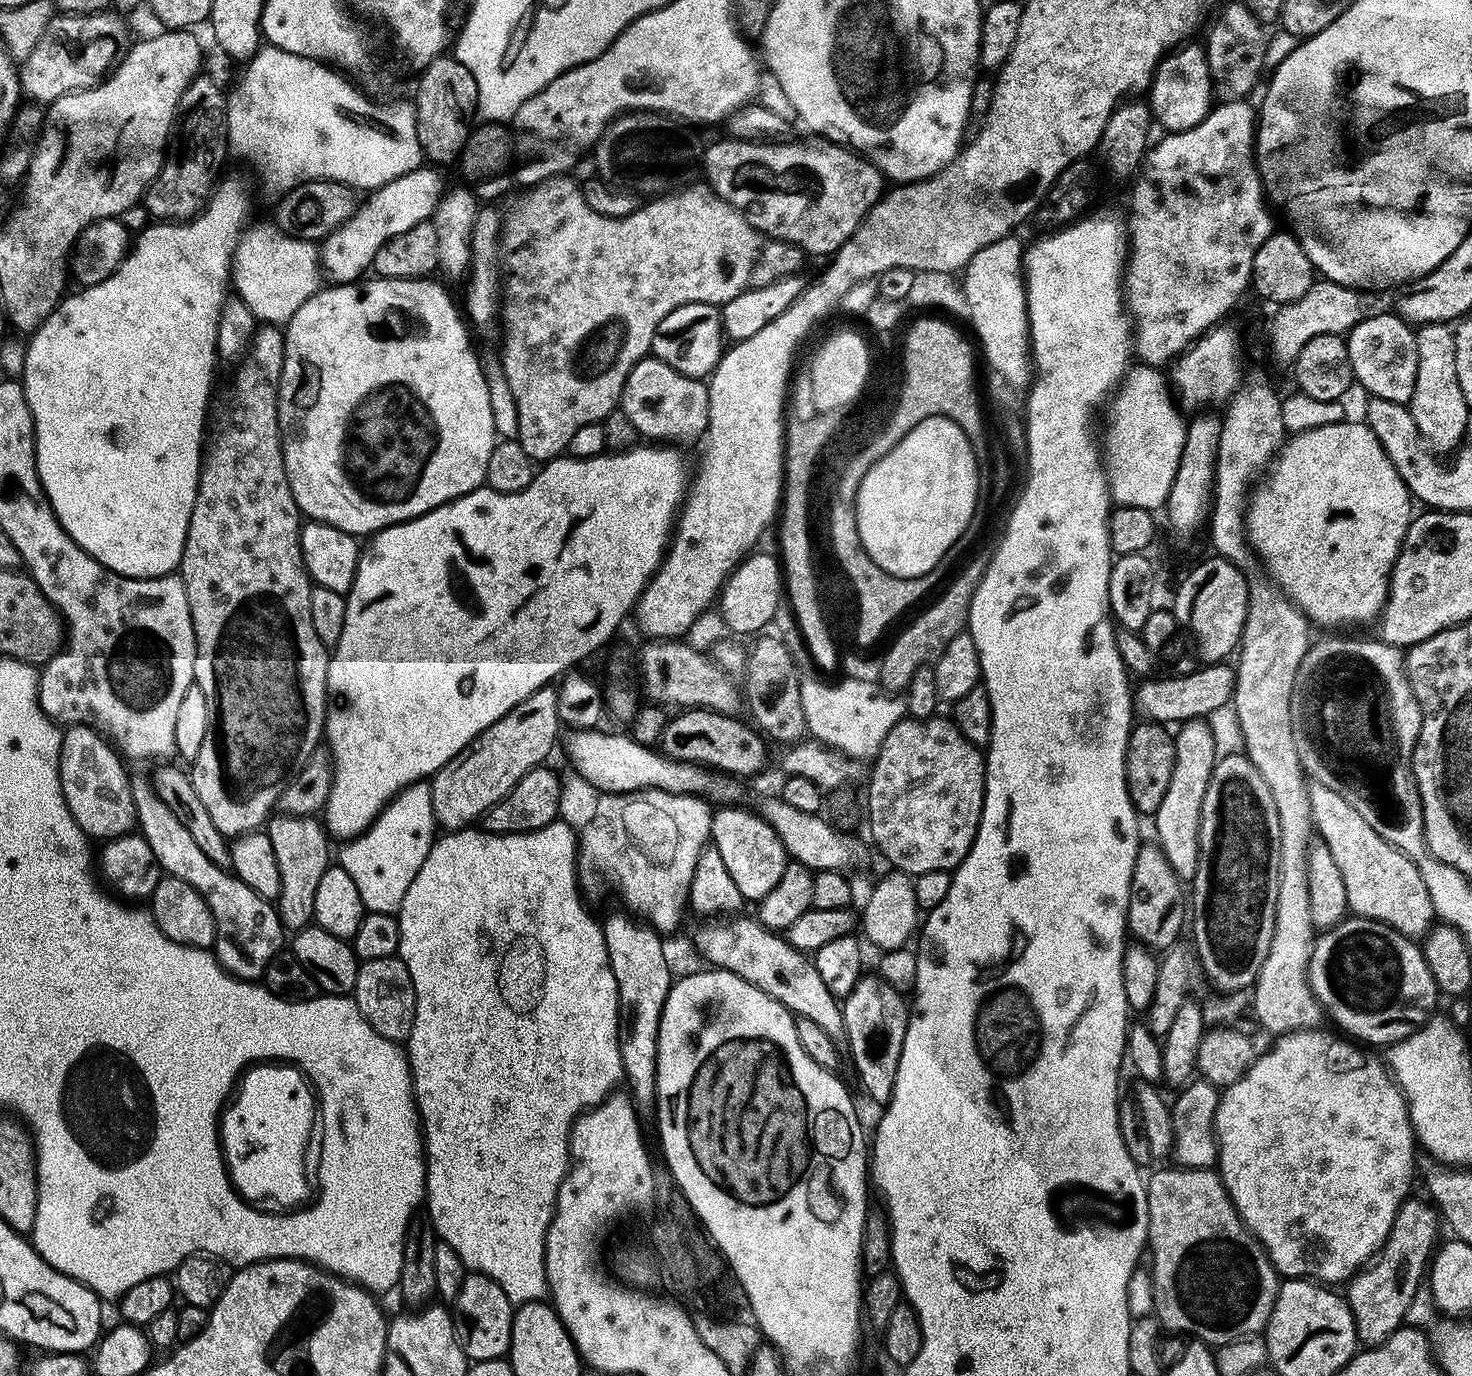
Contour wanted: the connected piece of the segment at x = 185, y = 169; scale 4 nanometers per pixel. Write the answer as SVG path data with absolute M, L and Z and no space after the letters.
M197 74L190 86L186 86L179 106L183 115L171 133L164 165L144 194L142 208L152 215L153 221L179 222L197 216L211 198L221 175L219 172L224 164L224 148L229 147L226 92L220 89L218 81L204 75Z

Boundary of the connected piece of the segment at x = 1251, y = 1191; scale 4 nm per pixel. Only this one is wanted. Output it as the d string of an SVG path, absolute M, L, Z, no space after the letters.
M1296 1031L1281 1035L1269 1052L1264 1052L1261 1056L1259 1053L1253 1059L1248 1071L1242 1078L1238 1078L1238 1082L1220 1092L1216 1110L1216 1150L1220 1181L1226 1186L1236 1213L1244 1219L1248 1231L1260 1241L1277 1273L1284 1278L1307 1278L1325 1286L1340 1286L1351 1280L1369 1263L1386 1242L1398 1210L1411 1193L1408 1191L1412 1188L1412 1171L1416 1168L1418 1141L1412 1131L1412 1119L1408 1117L1408 1102L1394 1083L1385 1061L1381 1057L1379 1060L1378 1057L1363 1052L1368 1050L1339 1035L1328 1037L1322 1031Z

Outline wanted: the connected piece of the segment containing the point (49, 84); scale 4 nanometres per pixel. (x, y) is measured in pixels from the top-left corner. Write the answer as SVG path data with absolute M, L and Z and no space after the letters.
M105 10L84 15L53 15L51 22L42 34L42 38L38 38L38 46L34 46L34 50L30 50L30 54L19 65L18 75L21 93L29 101L47 106L71 92L78 92L82 88L95 88L101 80L109 75L113 65L123 60L124 55L128 53L130 47L128 24L123 19L127 20L116 10Z

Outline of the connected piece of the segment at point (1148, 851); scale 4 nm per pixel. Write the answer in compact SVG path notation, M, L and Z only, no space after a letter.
M1141 847L1136 853L1134 870L1132 871L1132 892L1128 896L1127 931L1137 936L1139 943L1149 950L1163 950L1181 939L1180 927L1184 924L1184 900L1180 897L1182 883L1171 868L1170 862L1164 857L1159 847Z

